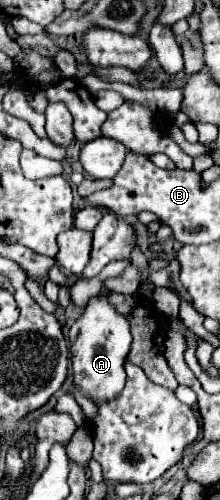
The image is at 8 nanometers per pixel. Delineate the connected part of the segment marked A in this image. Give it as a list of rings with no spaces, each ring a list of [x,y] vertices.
[[[106,290],[88,300],[84,314],[72,324],[68,338],[70,338],[70,360],[74,368],[74,382],[82,388],[82,394],[94,400],[116,398],[126,380],[124,360],[130,352],[132,334],[130,334],[130,322],[126,320],[126,316],[118,314],[116,308],[110,304]]]

